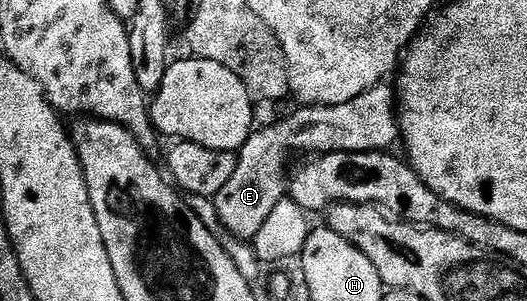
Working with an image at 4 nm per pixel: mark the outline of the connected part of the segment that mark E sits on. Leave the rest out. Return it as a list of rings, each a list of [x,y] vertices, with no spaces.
[[[387,83],[374,85],[369,91],[357,95],[349,103],[340,105],[325,105],[322,107],[303,107],[298,110],[296,117],[291,117],[287,125],[279,121],[268,129],[252,132],[247,139],[247,144],[238,150],[239,162],[236,165],[235,174],[229,179],[223,190],[214,198],[219,201],[216,209],[219,212],[221,223],[228,228],[233,236],[242,239],[258,238],[268,228],[271,216],[279,205],[279,200],[285,197],[285,173],[283,177],[283,164],[287,161],[287,152],[290,149],[300,149],[307,155],[322,155],[325,153],[374,153],[376,151],[391,151],[401,137],[401,117],[397,112],[397,93]]]

